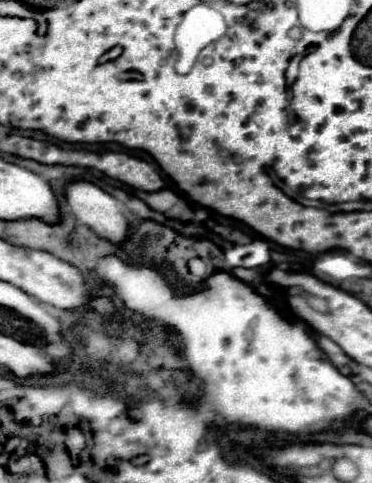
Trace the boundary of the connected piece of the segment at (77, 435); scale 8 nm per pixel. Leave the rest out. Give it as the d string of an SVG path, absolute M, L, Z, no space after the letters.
M77 424L65 426L65 448L75 466L79 466L79 454L85 448L85 444L87 444L87 440L83 436L83 430Z

